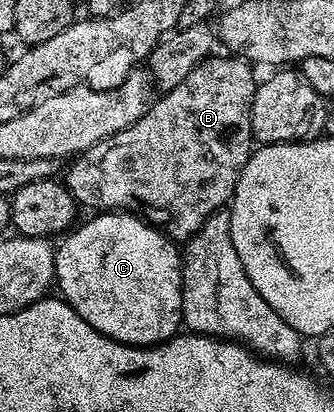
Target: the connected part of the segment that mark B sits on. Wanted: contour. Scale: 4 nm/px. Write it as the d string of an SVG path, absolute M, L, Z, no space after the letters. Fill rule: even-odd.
M218 53L211 54L209 58L198 63L196 67L188 73L188 77L180 82L180 85L176 85L175 88L165 92L161 97L155 98L153 102L151 102L150 108L144 113L144 117L140 117L140 121L136 121L128 129L124 129L104 141L92 145L87 151L83 151L81 155L77 156L77 158L71 162L74 164L67 169L66 176L64 176L66 188L72 193L75 202L80 204L83 208L98 207L94 209L102 213L109 213L116 210L123 213L133 213L145 219L150 226L157 227L158 230L175 241L191 239L204 225L204 221L208 221L208 217L212 217L212 213L223 210L223 208L229 204L230 200L234 198L236 181L240 181L240 173L252 154L252 146L250 147L250 143L252 144L250 114L252 113L254 94L259 85L259 80L257 78L254 79L255 68L251 66L245 58L235 57L230 53L225 54L226 55L218 55Z

